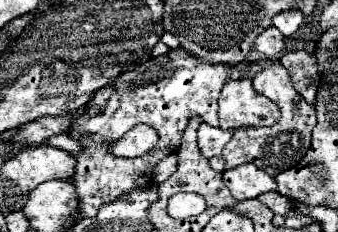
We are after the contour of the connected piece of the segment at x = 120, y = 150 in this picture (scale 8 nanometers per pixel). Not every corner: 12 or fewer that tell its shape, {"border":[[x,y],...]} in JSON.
{"border":[[129,131],[113,143],[117,157],[141,157],[157,139],[135,139]]}

